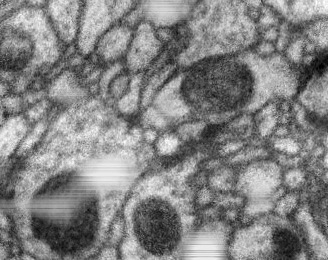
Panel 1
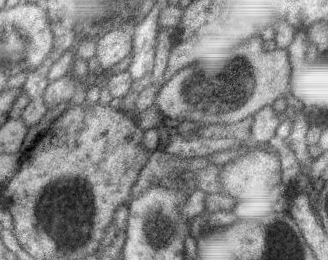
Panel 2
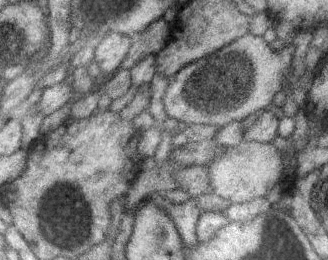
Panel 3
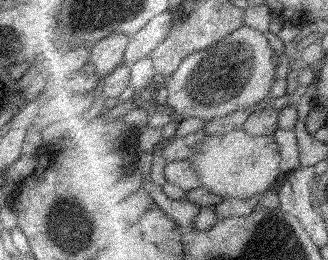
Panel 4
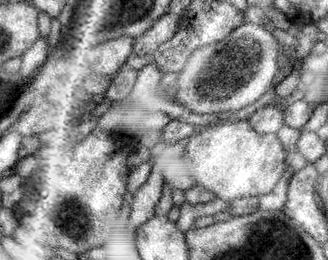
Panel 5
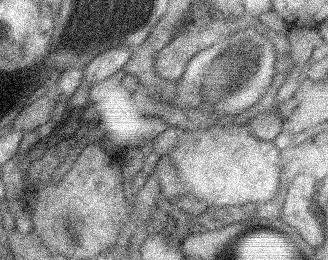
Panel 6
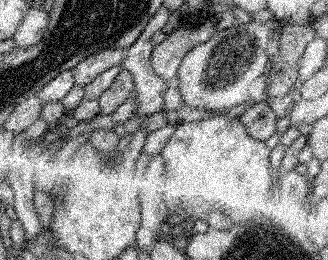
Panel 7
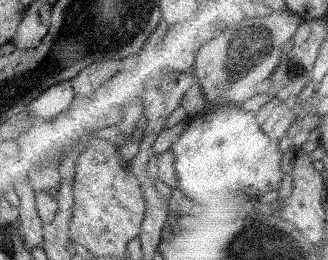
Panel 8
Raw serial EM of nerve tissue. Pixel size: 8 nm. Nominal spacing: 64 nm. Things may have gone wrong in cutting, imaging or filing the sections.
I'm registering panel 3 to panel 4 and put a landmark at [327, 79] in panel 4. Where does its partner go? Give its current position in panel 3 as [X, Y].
[327, 85]

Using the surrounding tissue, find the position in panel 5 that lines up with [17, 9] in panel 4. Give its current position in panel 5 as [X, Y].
[11, 10]

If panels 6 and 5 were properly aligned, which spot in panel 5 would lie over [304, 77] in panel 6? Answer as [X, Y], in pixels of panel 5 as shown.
[307, 70]

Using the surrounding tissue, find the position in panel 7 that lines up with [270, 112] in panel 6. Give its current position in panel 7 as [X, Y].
[263, 110]

